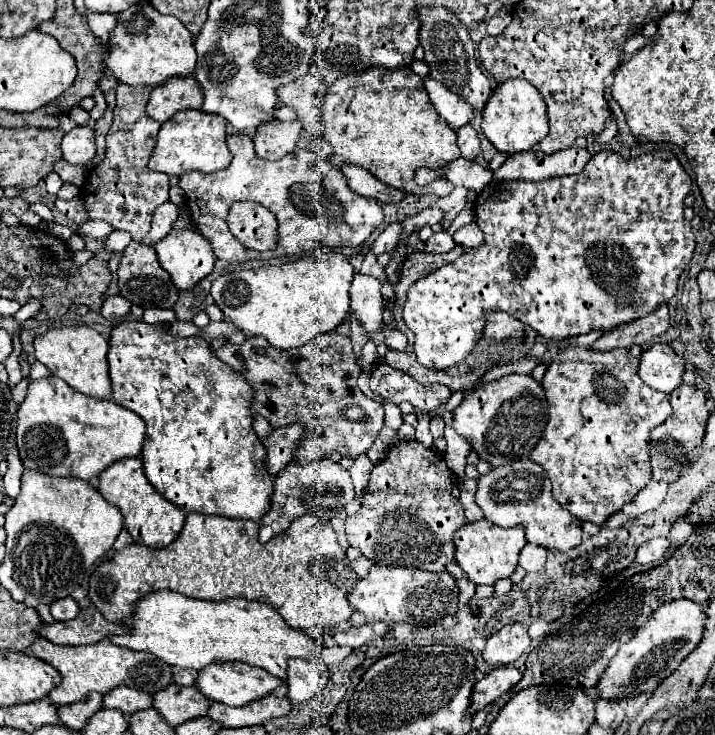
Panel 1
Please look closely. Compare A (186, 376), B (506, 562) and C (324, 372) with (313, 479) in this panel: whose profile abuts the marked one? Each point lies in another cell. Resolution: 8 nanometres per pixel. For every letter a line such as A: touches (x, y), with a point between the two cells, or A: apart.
A: touches (271, 497)
B: apart
C: touches (308, 462)

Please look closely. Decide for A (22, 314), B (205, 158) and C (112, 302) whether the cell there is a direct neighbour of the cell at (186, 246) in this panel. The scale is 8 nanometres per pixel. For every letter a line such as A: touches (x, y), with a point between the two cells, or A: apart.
A: apart
B: apart
C: apart

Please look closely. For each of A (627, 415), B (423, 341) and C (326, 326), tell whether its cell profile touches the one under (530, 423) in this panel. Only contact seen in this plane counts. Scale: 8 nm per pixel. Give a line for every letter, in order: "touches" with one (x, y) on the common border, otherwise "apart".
A: touches (547, 419)
B: apart
C: apart

